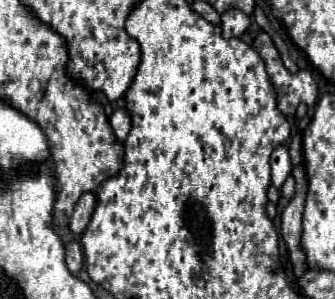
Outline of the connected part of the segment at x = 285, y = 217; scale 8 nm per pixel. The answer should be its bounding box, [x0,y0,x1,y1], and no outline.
[281,167,307,277]

